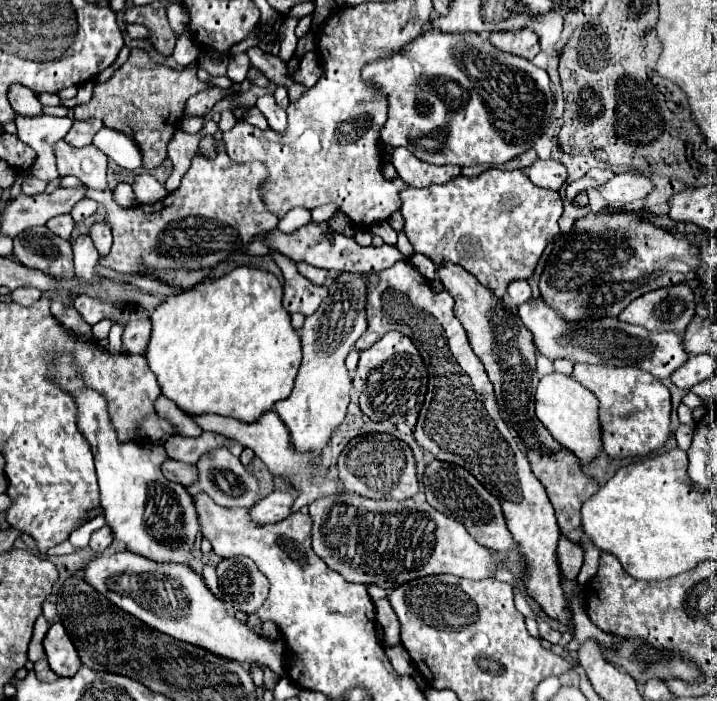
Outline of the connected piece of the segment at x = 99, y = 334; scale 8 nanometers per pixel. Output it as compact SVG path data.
M103 319L96 325L92 326L92 334L98 340L106 339L113 322L110 319Z

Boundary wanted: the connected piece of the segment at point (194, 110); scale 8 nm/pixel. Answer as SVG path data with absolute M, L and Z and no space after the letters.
M214 87L210 91L202 91L202 93L196 93L188 99L186 107L184 107L184 119L188 117L204 117L206 113L210 113L210 109L224 97L224 93Z

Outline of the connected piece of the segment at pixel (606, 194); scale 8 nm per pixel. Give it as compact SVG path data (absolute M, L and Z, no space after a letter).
M628 171L628 173L614 175L606 185L598 187L598 191L610 205L614 203L630 205L634 201L644 199L652 191L652 183L648 177Z

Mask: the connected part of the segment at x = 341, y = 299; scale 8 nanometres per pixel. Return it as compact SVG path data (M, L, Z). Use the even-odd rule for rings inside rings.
M334 273L332 283L328 285L328 297L320 303L316 313L306 317L300 329L302 363L294 381L294 389L288 399L276 403L274 407L280 419L288 425L292 443L298 451L312 449L322 453L332 429L344 421L352 389L352 381L344 367L344 359L368 327L366 295L368 279L364 273Z

